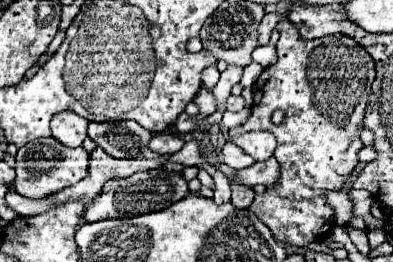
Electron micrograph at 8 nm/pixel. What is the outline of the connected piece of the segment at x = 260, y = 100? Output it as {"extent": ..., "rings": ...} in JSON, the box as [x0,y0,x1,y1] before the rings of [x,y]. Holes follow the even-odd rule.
{"extent":[229,18,375,246],"rings":[[[283,18],[277,24],[279,40],[277,40],[277,56],[279,60],[265,68],[255,82],[255,98],[251,116],[243,126],[231,128],[229,136],[241,136],[253,130],[271,132],[277,138],[275,158],[281,164],[281,178],[273,188],[267,188],[263,196],[255,196],[249,210],[259,216],[273,232],[279,242],[307,246],[313,240],[325,238],[333,228],[333,210],[327,206],[321,190],[341,190],[343,182],[351,174],[357,164],[357,152],[363,148],[359,138],[363,130],[363,110],[369,100],[371,84],[375,80],[375,62],[367,54],[363,46],[359,46],[353,38],[345,34],[331,34],[315,40],[303,40],[299,36],[299,28]],[[273,110],[283,110],[285,118],[281,124],[271,122]]]}

